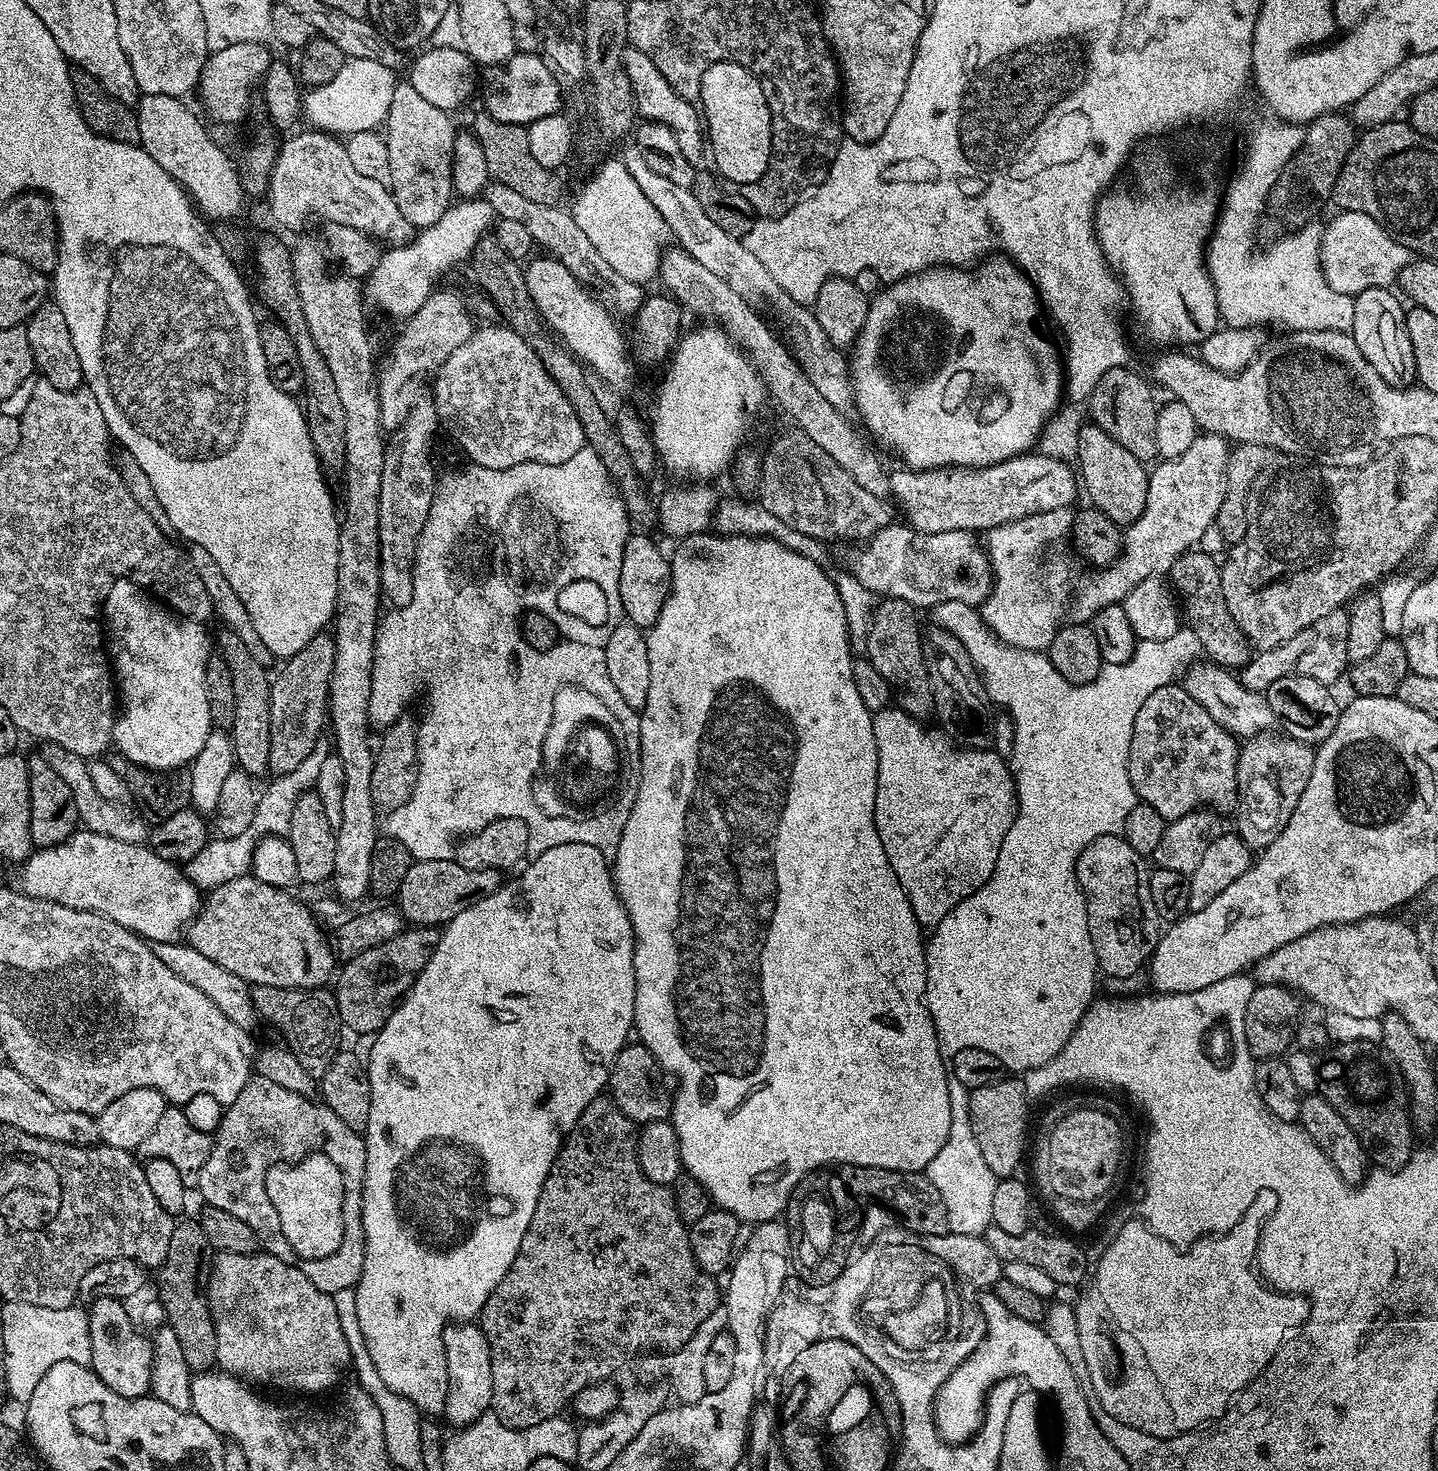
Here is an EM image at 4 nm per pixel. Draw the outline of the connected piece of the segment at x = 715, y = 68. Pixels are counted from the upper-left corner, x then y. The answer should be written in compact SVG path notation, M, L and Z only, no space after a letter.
M714 63L700 79L698 102L717 173L736 186L760 180L772 156L772 115L756 76L737 63Z

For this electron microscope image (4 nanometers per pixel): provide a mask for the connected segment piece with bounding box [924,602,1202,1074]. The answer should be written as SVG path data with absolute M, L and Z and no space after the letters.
M942 602L931 609L930 615L933 620L931 623L935 627L943 628L944 631L954 634L960 639L962 646L966 646L966 654L970 654L974 666L979 670L980 679L983 680L984 688L993 705L1000 707L1001 704L1012 715L1010 767L1012 781L1016 783L1016 817L1010 830L1006 830L1006 838L1002 838L1002 850L998 850L998 862L994 866L994 874L991 878L981 888L974 890L974 894L970 894L970 898L962 898L962 902L958 902L958 906L954 906L954 910L950 910L950 914L946 914L946 918L942 918L942 922L938 922L931 929L932 936L930 932L924 953L926 978L928 979L926 982L928 992L925 994L924 1000L928 1003L934 1030L940 1039L940 1053L946 1062L951 1061L952 1056L958 1054L958 1050L977 1048L994 1054L994 1058L998 1058L998 1062L1002 1062L1002 1066L1009 1073L1023 1074L1030 1071L1031 1068L1049 1064L1063 1050L1076 1027L1082 1022L1084 1015L1088 1013L1088 1007L1097 999L1098 965L1094 954L1094 942L1090 938L1084 891L1081 890L1076 877L1076 863L1082 850L1086 850L1086 846L1090 846L1090 842L1103 836L1123 833L1126 818L1130 814L1130 810L1134 810L1134 806L1138 803L1138 797L1128 773L1130 738L1134 730L1134 718L1138 718L1138 710L1142 710L1142 702L1146 702L1146 698L1150 698L1150 694L1154 694L1154 690L1173 683L1177 679L1176 671L1179 668L1187 669L1199 657L1196 655L1201 655L1200 639L1191 630L1181 630L1172 638L1166 638L1165 641L1140 640L1134 654L1126 662L1104 664L1100 673L1089 684L1072 684L1058 672L1043 651L1014 648L998 640L988 625L981 620L981 613L971 604Z

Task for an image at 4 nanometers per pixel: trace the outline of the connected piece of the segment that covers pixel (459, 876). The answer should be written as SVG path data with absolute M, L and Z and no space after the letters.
M425 858L415 861L406 873L398 891L398 909L412 926L443 926L462 910L474 906L482 898L495 892L502 883L498 868L466 870L455 858Z

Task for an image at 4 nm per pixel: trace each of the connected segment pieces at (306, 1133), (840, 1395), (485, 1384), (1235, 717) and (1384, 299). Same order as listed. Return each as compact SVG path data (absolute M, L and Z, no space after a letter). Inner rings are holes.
M253 1075L251 1080L242 1086L242 1094L234 1098L234 1102L224 1109L224 1117L220 1125L216 1127L210 1158L206 1158L206 1166L202 1166L200 1171L200 1182L198 1192L204 1195L203 1203L210 1208L226 1210L234 1214L234 1218L242 1218L250 1230L260 1240L263 1251L269 1256L277 1256L289 1263L297 1265L318 1286L318 1290L326 1293L334 1293L338 1290L355 1288L362 1274L364 1265L364 1227L362 1226L362 1198L364 1197L364 1179L366 1178L366 1146L364 1137L359 1132L350 1130L334 1110L330 1110L323 1102L314 1102L315 1099L286 1090L283 1086L278 1086L269 1079ZM319 1157L328 1160L333 1168L342 1176L344 1183L344 1205L342 1214L344 1215L344 1227L341 1229L341 1241L338 1250L328 1253L327 1256L303 1256L298 1254L296 1246L292 1240L288 1239L288 1233L284 1230L283 1220L279 1215L279 1208L276 1208L275 1201L271 1201L271 1193L268 1192L268 1177L278 1167L289 1168L299 1164L305 1159Z
M818 1338L806 1350L802 1350L799 1363L803 1367L802 1380L808 1388L803 1396L808 1399L802 1415L816 1416L817 1414L831 1414L836 1410L836 1406L844 1400L844 1396L850 1390L856 1390L858 1384L866 1386L868 1395L868 1408L871 1411L876 1410L876 1368L864 1350L857 1350L850 1342L833 1338L833 1340L824 1340Z
M453 1322L444 1330L444 1349L448 1367L448 1393L443 1419L459 1430L472 1424L492 1407L494 1378L490 1370L490 1346L476 1322Z
M1196 662L1187 669L1188 681L1186 687L1195 700L1222 725L1226 731L1231 732L1237 738L1251 738L1267 733L1274 717L1270 710L1270 702L1263 692L1250 690L1235 675L1232 676L1227 667L1217 666L1215 663L1200 664Z
M1371 288L1358 293L1354 298L1354 326L1350 334L1354 342L1358 342L1362 358L1366 358L1390 386L1411 388L1417 383L1414 346L1410 346L1410 334L1404 321L1405 305L1400 305L1401 297L1394 293L1392 288Z

